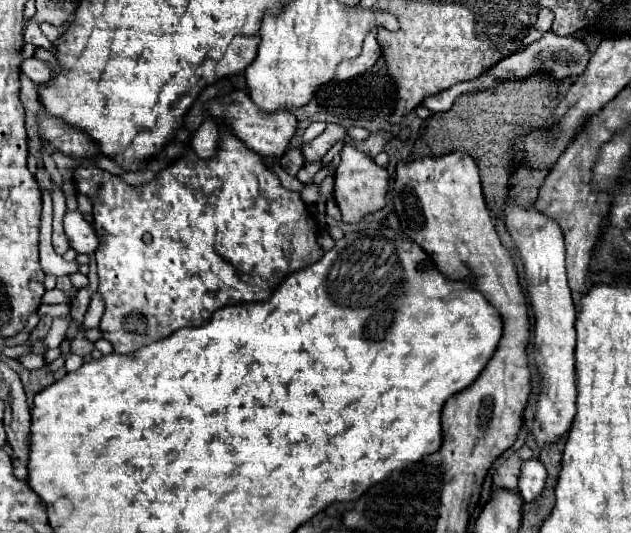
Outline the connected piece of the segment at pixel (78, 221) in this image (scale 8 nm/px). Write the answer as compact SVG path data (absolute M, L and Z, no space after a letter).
M79 210L67 212L63 218L63 224L65 224L65 234L69 238L69 244L75 252L83 252L83 254L95 252L95 248L99 246L97 234L91 228L91 224L85 222L85 218Z

